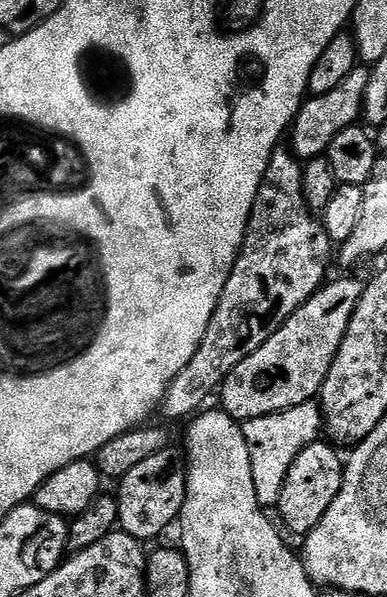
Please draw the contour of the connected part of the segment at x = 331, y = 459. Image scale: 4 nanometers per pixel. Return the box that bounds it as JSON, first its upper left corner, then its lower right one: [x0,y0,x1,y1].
[278,439,345,535]

